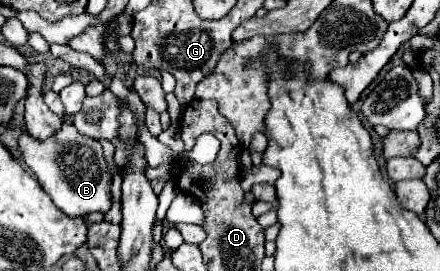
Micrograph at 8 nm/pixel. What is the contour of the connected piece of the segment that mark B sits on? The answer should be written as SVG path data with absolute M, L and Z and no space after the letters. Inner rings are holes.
M64 122L62 130L48 140L36 140L24 134L20 140L20 150L26 166L38 176L42 188L54 200L54 204L68 216L76 218L88 212L108 212L112 206L112 174L104 158L98 140L82 136L72 124ZM102 168L102 174L100 174Z

